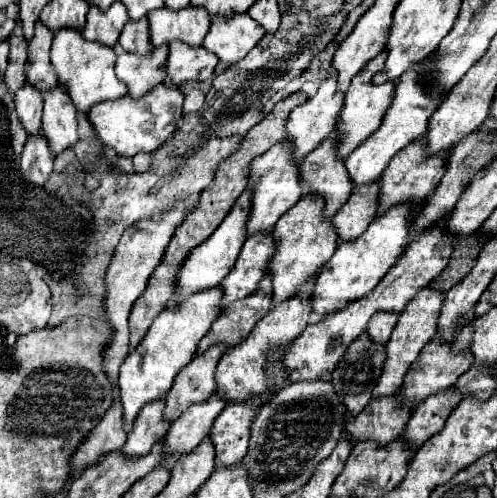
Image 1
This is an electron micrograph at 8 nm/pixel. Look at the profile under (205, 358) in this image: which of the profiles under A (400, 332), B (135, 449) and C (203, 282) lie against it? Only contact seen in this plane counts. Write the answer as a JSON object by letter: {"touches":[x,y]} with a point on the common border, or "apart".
{"A":"apart","B":{"touches":[164,408]},"C":"apart"}

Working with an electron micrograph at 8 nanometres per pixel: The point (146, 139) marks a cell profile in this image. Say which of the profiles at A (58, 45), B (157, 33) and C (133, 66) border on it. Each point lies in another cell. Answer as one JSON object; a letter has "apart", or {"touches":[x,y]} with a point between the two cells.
{"A":{"touches":[105,100]},"B":"apart","C":{"touches":[146,93]}}

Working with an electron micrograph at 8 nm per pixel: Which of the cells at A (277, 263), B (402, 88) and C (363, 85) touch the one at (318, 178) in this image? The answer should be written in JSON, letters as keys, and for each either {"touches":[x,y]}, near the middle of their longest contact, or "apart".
{"A":{"touches":[323,205]},"B":{"touches":[348,173]},"C":{"touches":[336,146]}}

